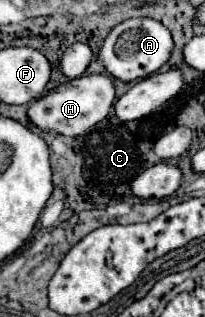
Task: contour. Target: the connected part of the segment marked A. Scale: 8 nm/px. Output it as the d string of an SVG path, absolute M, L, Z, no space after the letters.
M130 18L114 26L112 32L104 38L98 52L98 62L106 68L106 72L112 78L120 82L134 82L138 78L154 74L170 58L170 50L172 50L172 36L162 22L152 18Z

